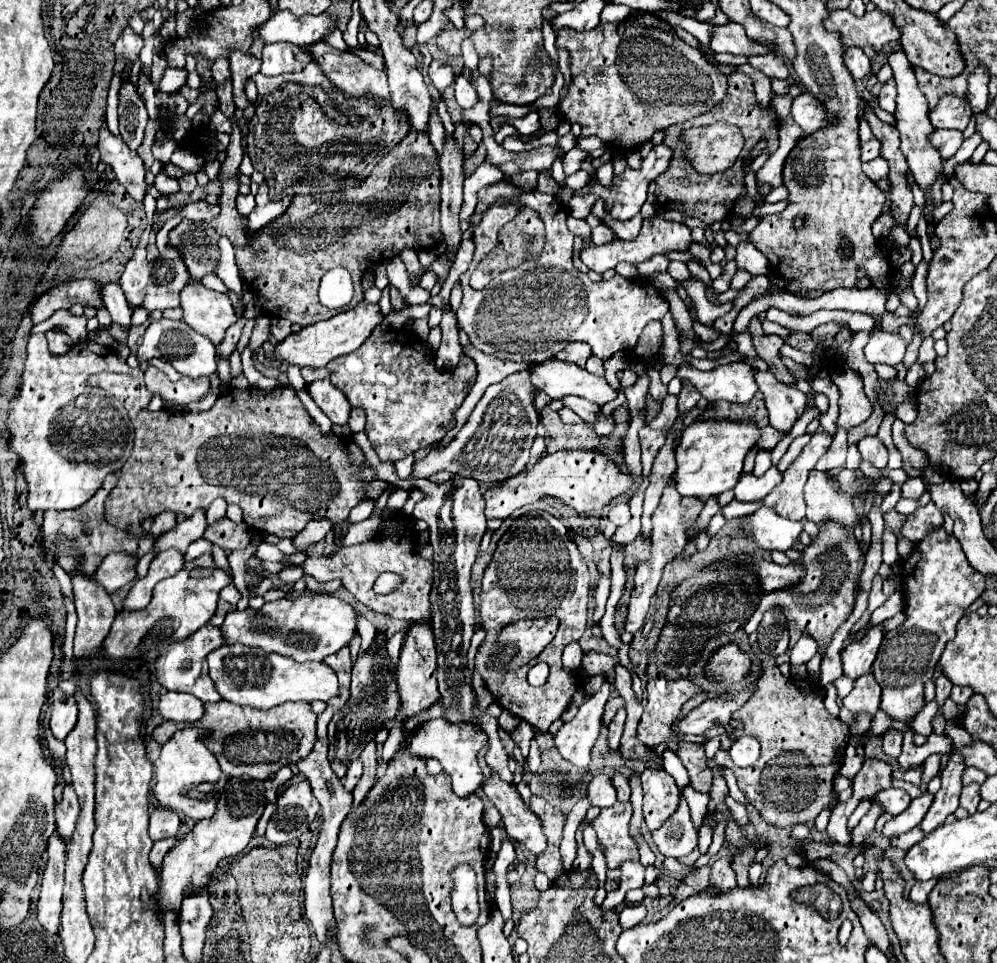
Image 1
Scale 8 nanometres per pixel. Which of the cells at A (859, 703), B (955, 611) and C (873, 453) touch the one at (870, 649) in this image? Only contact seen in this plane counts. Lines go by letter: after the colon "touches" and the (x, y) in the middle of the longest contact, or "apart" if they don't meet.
A: touches (863, 675)
B: touches (877, 651)
C: apart

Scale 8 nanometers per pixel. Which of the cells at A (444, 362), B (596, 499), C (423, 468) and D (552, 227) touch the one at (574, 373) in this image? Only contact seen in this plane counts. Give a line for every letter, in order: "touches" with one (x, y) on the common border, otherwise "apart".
A: apart
B: apart
C: touches (530, 380)
D: touches (543, 361)

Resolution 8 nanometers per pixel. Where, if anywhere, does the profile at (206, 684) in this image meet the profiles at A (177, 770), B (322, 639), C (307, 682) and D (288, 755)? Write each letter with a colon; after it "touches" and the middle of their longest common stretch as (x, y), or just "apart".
A: apart
B: touches (222, 635)
C: touches (208, 672)
D: touches (212, 702)

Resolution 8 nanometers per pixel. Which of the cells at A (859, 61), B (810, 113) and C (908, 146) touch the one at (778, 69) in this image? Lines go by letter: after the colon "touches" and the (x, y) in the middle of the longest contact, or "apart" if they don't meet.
A: apart
B: apart
C: apart

